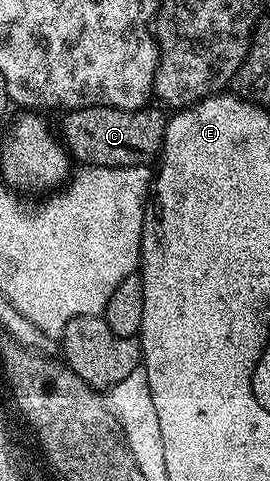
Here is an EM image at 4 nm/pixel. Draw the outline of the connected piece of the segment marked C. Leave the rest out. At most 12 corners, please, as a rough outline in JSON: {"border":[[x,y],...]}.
{"border":[[75,107],[62,119],[69,158],[150,165],[167,116]]}

